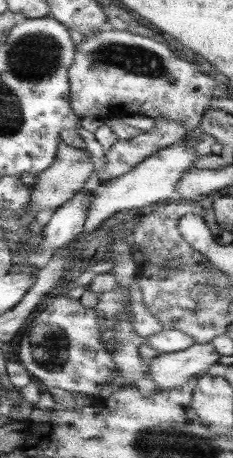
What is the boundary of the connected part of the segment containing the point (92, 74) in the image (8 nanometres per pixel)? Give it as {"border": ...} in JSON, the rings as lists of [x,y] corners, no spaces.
{"border":[[[106,22],[74,46],[67,78],[69,107],[80,117],[119,119],[142,114],[153,119],[167,118],[179,126],[183,124],[187,133],[198,128],[200,116],[216,85],[213,78],[193,66],[193,60],[177,58],[165,44],[125,30],[113,30]]]}

